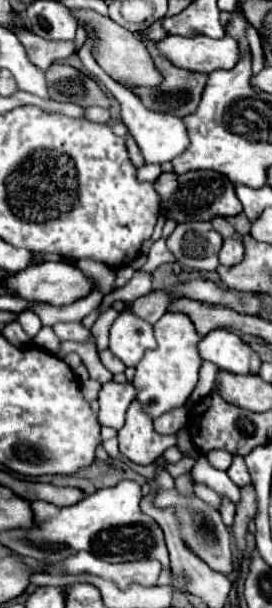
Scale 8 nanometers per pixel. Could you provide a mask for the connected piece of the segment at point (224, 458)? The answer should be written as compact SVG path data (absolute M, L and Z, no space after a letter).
M210 450L206 454L202 454L214 468L218 470L226 470L228 464L232 462L232 454L230 452L222 452L222 450Z

